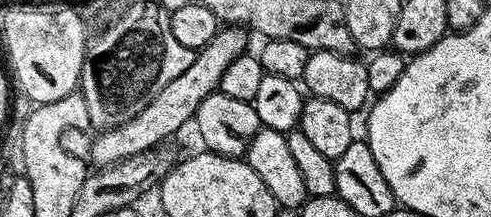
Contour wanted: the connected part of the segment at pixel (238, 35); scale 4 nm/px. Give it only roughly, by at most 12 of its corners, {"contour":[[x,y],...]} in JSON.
{"contour":[[223,26],[132,121],[93,136],[98,169],[167,142],[218,90],[243,28]]}

